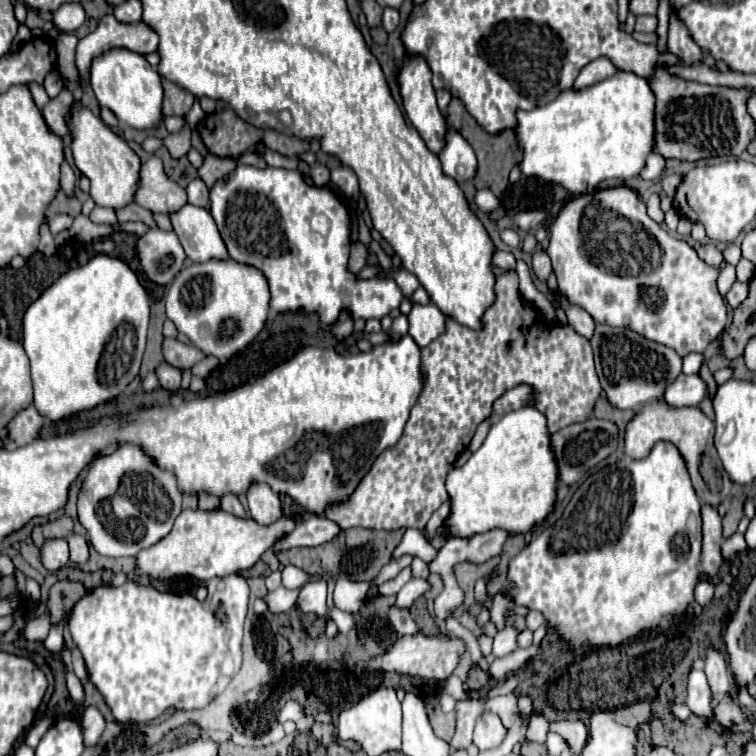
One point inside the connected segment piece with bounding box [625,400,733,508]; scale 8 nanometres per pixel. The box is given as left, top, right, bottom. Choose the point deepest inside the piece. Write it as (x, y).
(689, 429)

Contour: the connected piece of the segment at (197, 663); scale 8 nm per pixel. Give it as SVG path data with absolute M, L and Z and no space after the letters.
M241 574L213 578L205 602L159 592L127 580L119 588L99 586L87 592L69 614L69 634L83 654L89 680L97 686L113 716L125 722L149 722L167 708L207 706L241 668L241 636L249 586Z

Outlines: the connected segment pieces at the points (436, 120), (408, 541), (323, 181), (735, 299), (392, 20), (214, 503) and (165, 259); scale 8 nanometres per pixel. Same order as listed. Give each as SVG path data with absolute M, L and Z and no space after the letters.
M421 56L415 58L405 58L403 60L403 68L399 72L399 86L401 86L401 96L403 96L403 108L407 114L407 120L411 122L411 126L419 132L419 136L423 138L423 142L427 144L427 148L435 154L439 154L443 150L443 136L447 134L447 122L443 118L443 114L437 108L435 102L435 90L431 86L431 70L427 66L427 62Z
M409 528L403 536L405 542L401 542L401 546L397 546L397 550L393 552L393 558L399 558L403 554L411 554L411 556L419 556L425 562L435 560L435 548L425 540L425 536L419 530Z
M319 162L310 168L309 175L317 186L326 186L330 181L330 170Z
M735 282L731 288L731 294L725 296L727 304L731 308L737 308L749 294L749 282Z
M385 8L383 12L383 28L385 32L393 32L399 24L399 12L395 8Z
M199 494L199 510L207 510L207 512L221 510L219 508L219 498L211 496L211 494Z
M159 228L139 236L135 252L145 276L159 286L167 286L183 268L185 260L185 250L175 232L163 232Z

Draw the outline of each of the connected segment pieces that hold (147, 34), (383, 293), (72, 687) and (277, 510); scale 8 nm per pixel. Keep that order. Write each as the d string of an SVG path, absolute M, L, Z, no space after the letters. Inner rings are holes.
M107 14L99 20L93 32L89 32L85 38L77 42L75 66L79 76L83 80L89 80L91 62L103 52L113 48L127 48L139 54L147 54L157 50L157 42L159 42L157 34L143 22L121 24L113 18L113 14Z
M237 164L235 172L231 172L225 180L217 182L217 186L211 190L211 214L213 214L213 220L221 232L221 238L223 242L227 244L227 250L229 250L229 256L239 262L239 264L247 264L247 266L253 266L253 268L259 268L263 272L263 276L267 278L267 284L269 284L269 292L271 292L271 310L273 312L315 312L321 320L321 324L335 324L339 320L339 314L341 310L345 310L353 320L355 318L383 318L387 316L393 308L399 308L399 302L403 300L403 294L401 294L401 288L395 284L395 280L392 278L369 278L369 280L361 280L357 278L353 272L349 272L347 268L347 258L349 258L349 214L347 214L347 208L341 206L339 198L337 196L327 196L321 194L323 188L297 188L297 190L291 190L291 186L285 190L285 184L307 184L303 180L303 176L297 172L297 170L285 170L285 168L255 168L255 166L245 166L245 164ZM313 214L325 214L329 218L331 224L311 224L311 216Z
M68 670L66 674L66 687L72 702L77 706L82 705L84 702L83 686L71 670Z
M253 484L247 492L247 502L251 518L263 526L273 524L277 518L283 516L279 496L267 484Z

